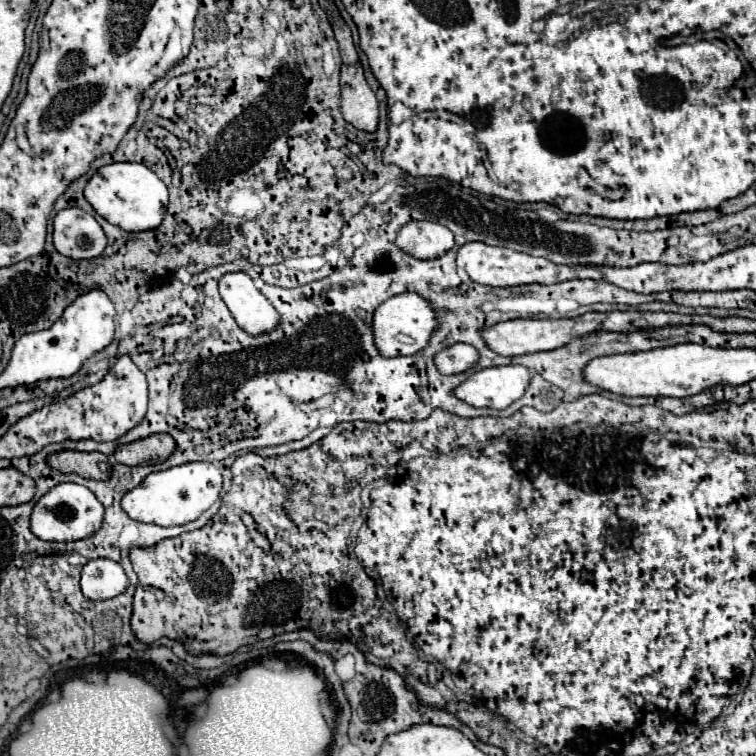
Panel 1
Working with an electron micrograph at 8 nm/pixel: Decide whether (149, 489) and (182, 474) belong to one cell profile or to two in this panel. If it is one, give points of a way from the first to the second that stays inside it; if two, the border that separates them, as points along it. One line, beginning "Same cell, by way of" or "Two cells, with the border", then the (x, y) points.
Same cell, by way of (165, 489)

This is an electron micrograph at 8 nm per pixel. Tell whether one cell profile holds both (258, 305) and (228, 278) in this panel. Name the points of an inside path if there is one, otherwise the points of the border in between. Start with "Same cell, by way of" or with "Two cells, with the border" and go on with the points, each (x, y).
Same cell, by way of (241, 293)

